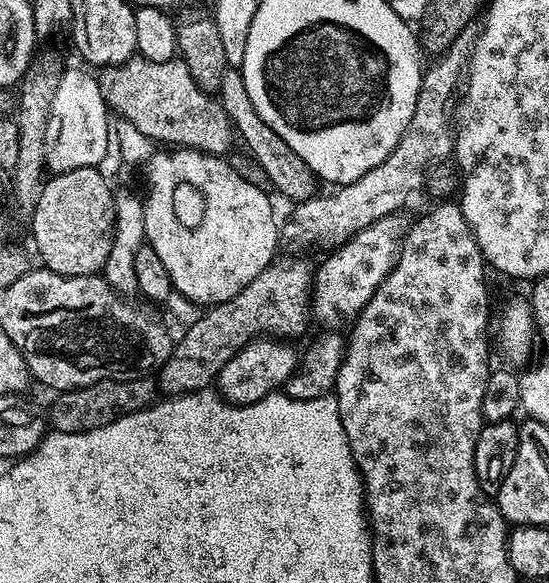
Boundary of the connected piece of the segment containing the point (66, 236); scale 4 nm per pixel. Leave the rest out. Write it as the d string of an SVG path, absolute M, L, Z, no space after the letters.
M82 167L81 169L73 169L72 171L61 171L55 174L52 174L50 178L46 180L44 185L43 192L41 193L41 199L37 201L36 211L32 213L31 217L29 218L29 224L31 224L31 235L35 238L35 247L34 250L37 252L39 250L39 255L43 258L42 266L46 268L46 270L52 271L53 273L57 273L58 275L97 275L100 274L103 270L103 266L105 265L105 261L109 261L109 249L113 249L113 237L115 236L115 196L113 194L113 187L112 184L107 184L107 179L105 176L102 175L102 170L99 167Z

